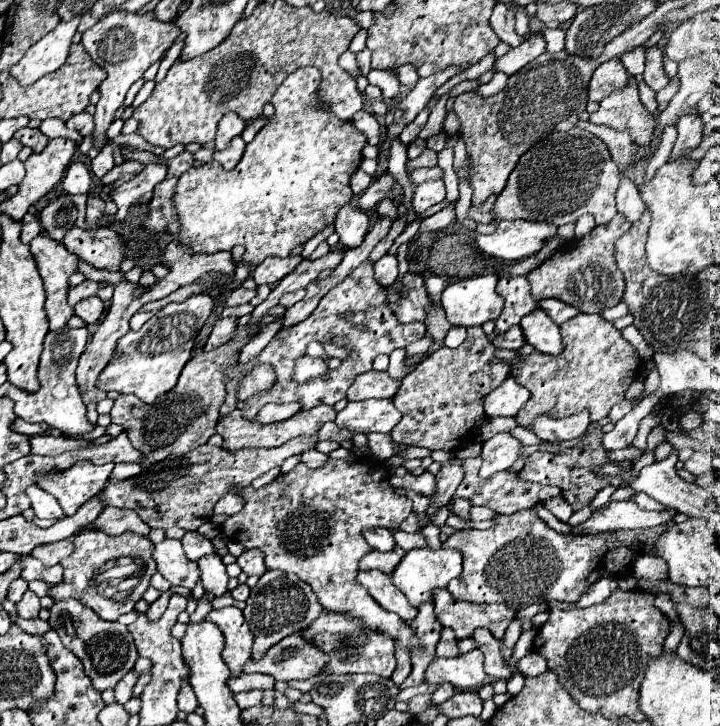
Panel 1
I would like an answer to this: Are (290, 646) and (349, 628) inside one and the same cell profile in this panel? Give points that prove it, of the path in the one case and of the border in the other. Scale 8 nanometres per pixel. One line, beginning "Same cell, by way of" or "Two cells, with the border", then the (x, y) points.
Two cells, with the border (300, 633), (304, 638), (309, 639), (310, 642), (314, 642), (323, 653), (329, 655), (329, 659), (326, 660), (326, 668), (322, 672)

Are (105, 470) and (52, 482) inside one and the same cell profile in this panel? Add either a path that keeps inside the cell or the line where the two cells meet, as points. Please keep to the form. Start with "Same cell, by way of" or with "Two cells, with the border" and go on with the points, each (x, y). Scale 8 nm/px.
Same cell, by way of (103, 472), (85, 476)

